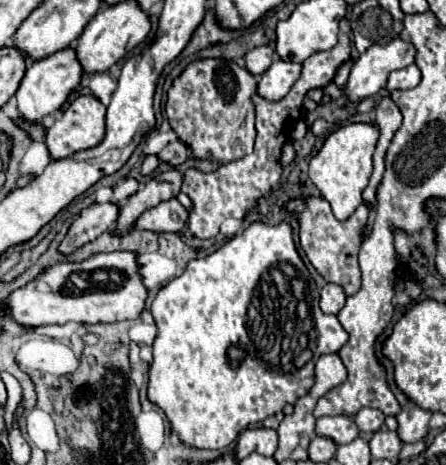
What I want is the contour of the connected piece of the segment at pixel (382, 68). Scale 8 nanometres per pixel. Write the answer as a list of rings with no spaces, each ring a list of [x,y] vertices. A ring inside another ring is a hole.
[[[399,36],[393,38],[389,44],[379,46],[375,44],[359,60],[353,64],[349,74],[345,94],[351,102],[359,102],[369,98],[385,88],[387,76],[393,70],[407,68],[415,62],[415,48],[413,44],[401,40]]]

